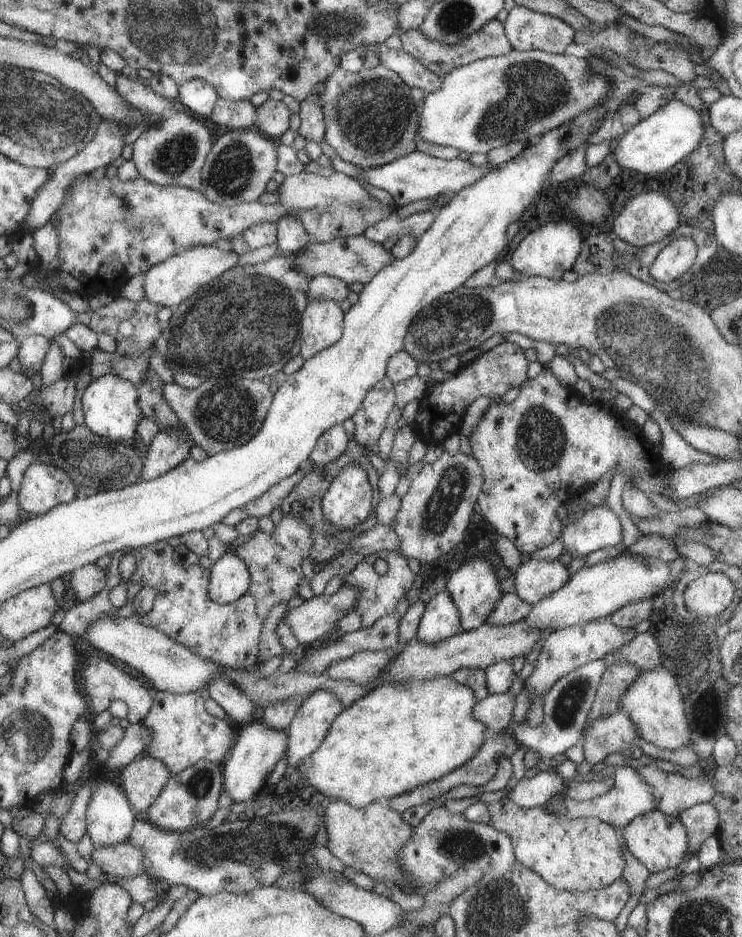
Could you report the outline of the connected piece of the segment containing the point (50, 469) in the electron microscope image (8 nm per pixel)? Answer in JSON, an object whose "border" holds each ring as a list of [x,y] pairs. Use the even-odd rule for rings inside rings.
{"border":[[[37,461],[27,470],[19,502],[24,512],[37,517],[78,498],[77,483],[66,470]]]}

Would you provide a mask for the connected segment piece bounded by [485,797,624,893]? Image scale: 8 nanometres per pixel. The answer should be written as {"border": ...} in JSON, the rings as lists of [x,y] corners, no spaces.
{"border":[[[509,797],[502,798],[498,802],[492,802],[492,804],[485,804],[485,806],[490,814],[489,823],[491,826],[513,838],[517,860],[535,874],[540,875],[545,882],[557,890],[582,893],[588,890],[606,889],[606,886],[612,885],[622,878],[624,854],[620,850],[616,830],[601,819],[595,817],[566,819],[549,813],[546,810],[546,804],[526,809],[517,806]]]}

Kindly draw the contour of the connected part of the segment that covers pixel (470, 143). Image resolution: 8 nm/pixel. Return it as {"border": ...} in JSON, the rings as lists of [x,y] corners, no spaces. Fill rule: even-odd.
{"border":[[[518,51],[498,57],[479,59],[463,65],[442,78],[442,85],[434,93],[425,94],[420,103],[419,128],[417,137],[430,145],[456,148],[470,155],[483,153],[509,144],[513,141],[534,141],[546,132],[554,130],[564,122],[577,118],[586,110],[597,106],[605,97],[617,94],[621,98],[630,93],[642,95],[652,90],[652,86],[638,77],[622,82],[606,81],[589,70],[586,58],[563,56],[543,51]]]}

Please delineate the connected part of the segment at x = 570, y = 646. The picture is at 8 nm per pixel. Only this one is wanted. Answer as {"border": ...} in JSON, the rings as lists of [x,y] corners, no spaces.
{"border":[[[608,618],[550,632],[543,642],[534,672],[524,683],[532,698],[531,705],[539,696],[548,693],[562,676],[576,671],[587,663],[604,659],[607,653],[618,651],[622,646],[630,643],[637,634],[634,627],[616,627]]]}

